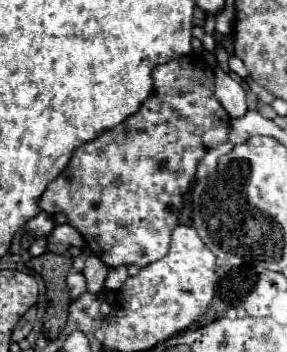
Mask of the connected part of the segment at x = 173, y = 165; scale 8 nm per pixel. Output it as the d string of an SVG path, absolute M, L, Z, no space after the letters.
M188 54L156 66L152 78L154 90L142 108L108 134L100 134L96 140L82 144L72 154L68 168L46 188L38 202L46 214L66 214L68 224L80 232L84 244L90 244L90 250L108 268L132 264L146 268L168 254L172 230L178 226L182 194L194 180L198 162L210 148L228 142L230 116L214 96L214 70L202 56Z

